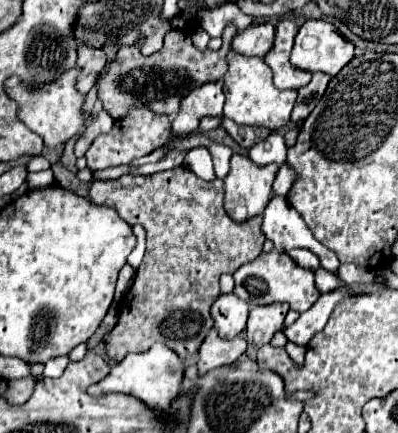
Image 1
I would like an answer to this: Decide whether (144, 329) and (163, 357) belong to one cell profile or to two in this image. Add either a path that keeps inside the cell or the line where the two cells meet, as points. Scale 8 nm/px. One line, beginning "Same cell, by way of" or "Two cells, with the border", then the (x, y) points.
Two cells, with the border (113, 363), (120, 363), (129, 353), (147, 352), (155, 343), (162, 343), (167, 347), (173, 348), (173, 351), (184, 362), (188, 363)

